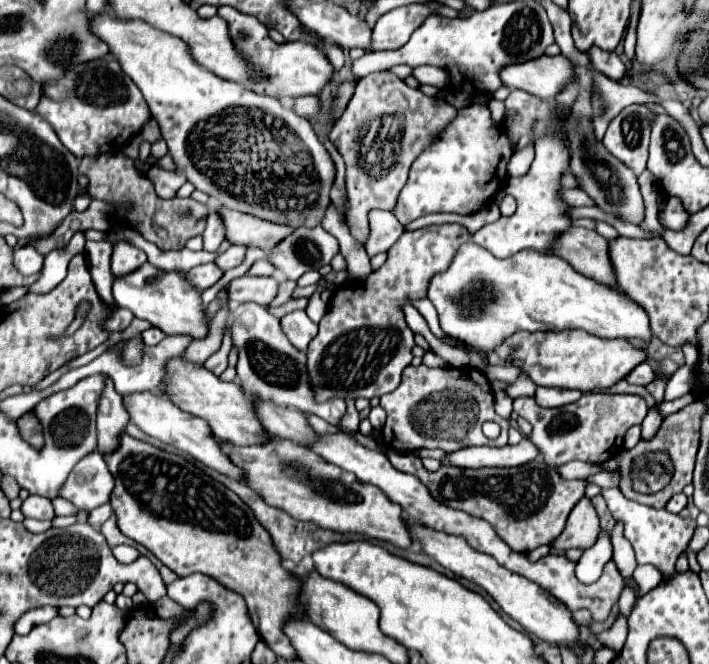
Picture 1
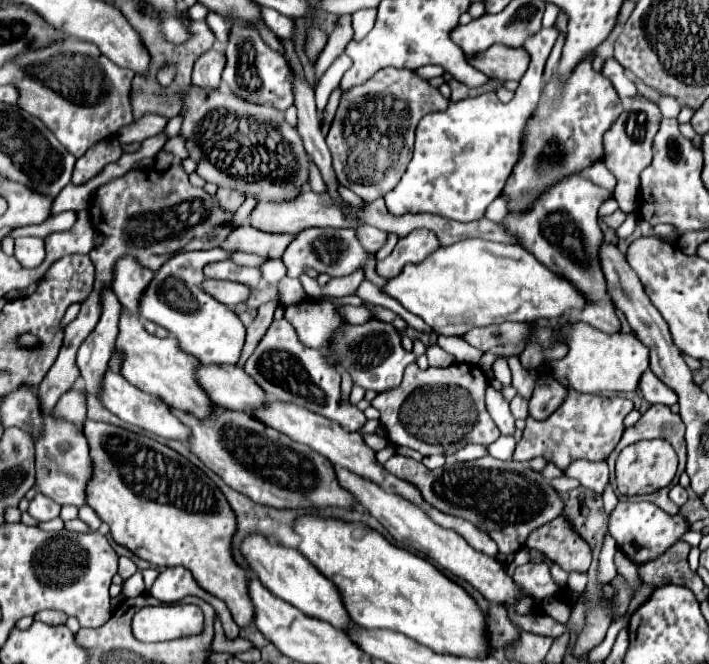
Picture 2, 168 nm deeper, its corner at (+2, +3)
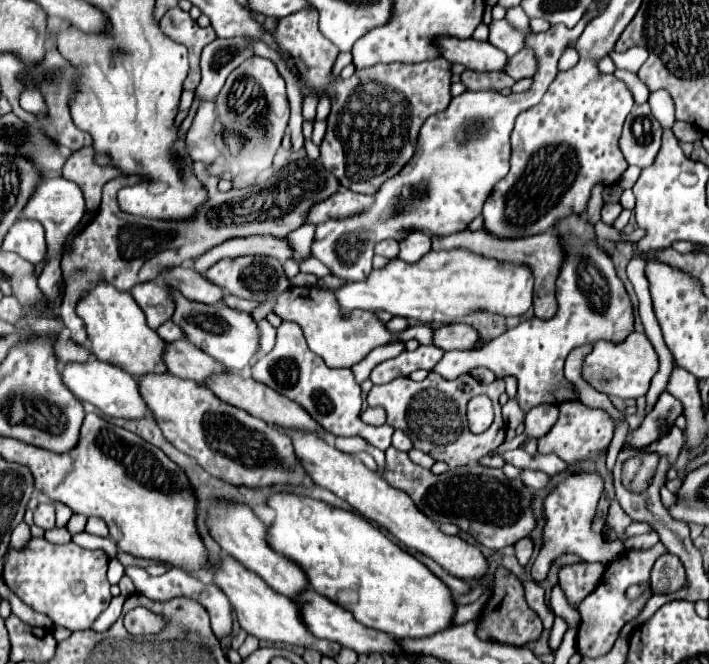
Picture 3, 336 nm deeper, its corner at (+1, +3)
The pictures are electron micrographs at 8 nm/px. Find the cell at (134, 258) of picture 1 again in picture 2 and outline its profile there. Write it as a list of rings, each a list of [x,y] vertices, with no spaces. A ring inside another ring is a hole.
[[[121,259],[119,265],[115,265],[113,293],[117,295],[117,299],[125,309],[129,309],[131,313],[139,313],[139,301],[151,279],[153,279],[153,271],[139,267],[135,259]]]

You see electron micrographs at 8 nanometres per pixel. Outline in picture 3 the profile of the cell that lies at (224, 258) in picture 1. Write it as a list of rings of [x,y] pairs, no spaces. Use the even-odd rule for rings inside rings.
[[[308,257],[308,259],[299,260],[300,271],[306,271],[306,273],[314,273],[316,277],[326,277],[330,271],[314,257]]]

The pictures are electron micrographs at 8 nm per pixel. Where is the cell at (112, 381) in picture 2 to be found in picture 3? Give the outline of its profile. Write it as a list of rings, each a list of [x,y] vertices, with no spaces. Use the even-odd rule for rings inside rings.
[[[92,359],[86,363],[66,363],[66,367],[62,371],[62,381],[80,401],[88,401],[88,403],[96,405],[102,413],[106,413],[110,417],[144,419],[144,417],[152,415],[152,411],[144,403],[144,397],[140,395],[138,383],[122,369],[118,369],[110,363],[104,363],[100,359]]]

